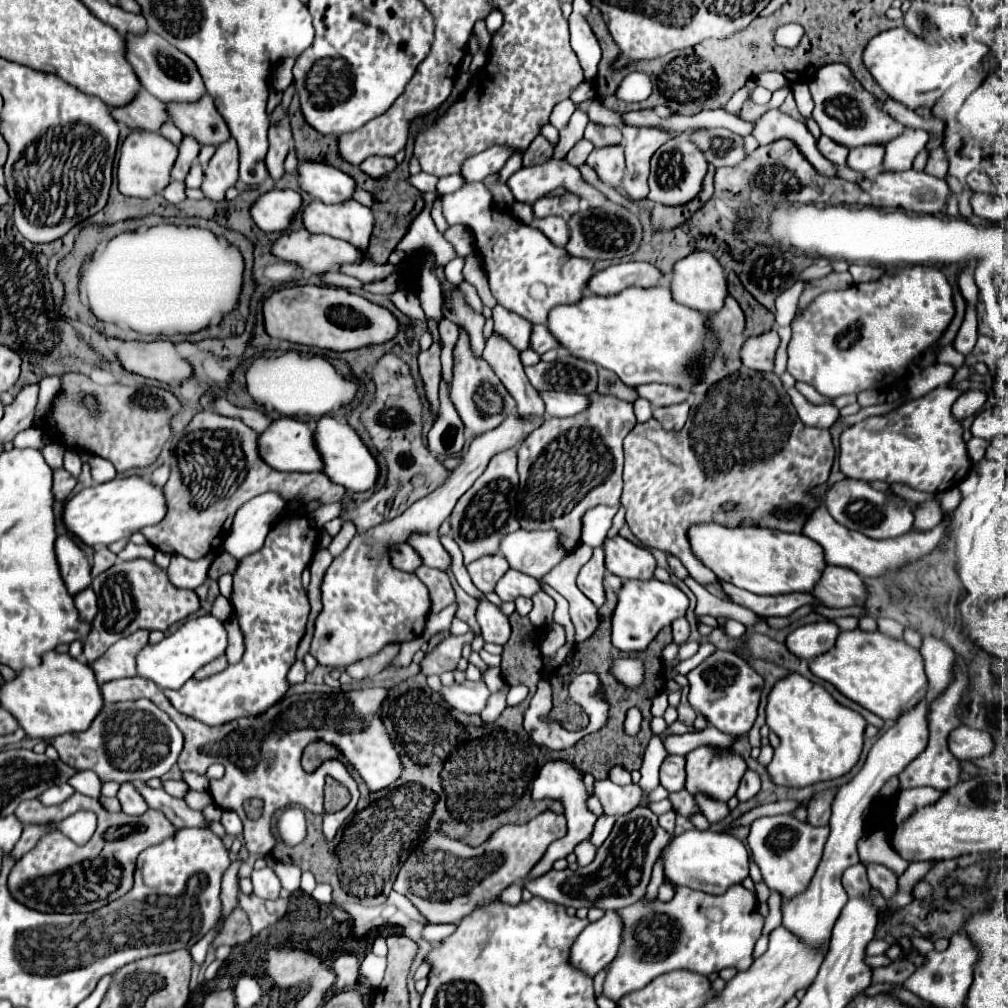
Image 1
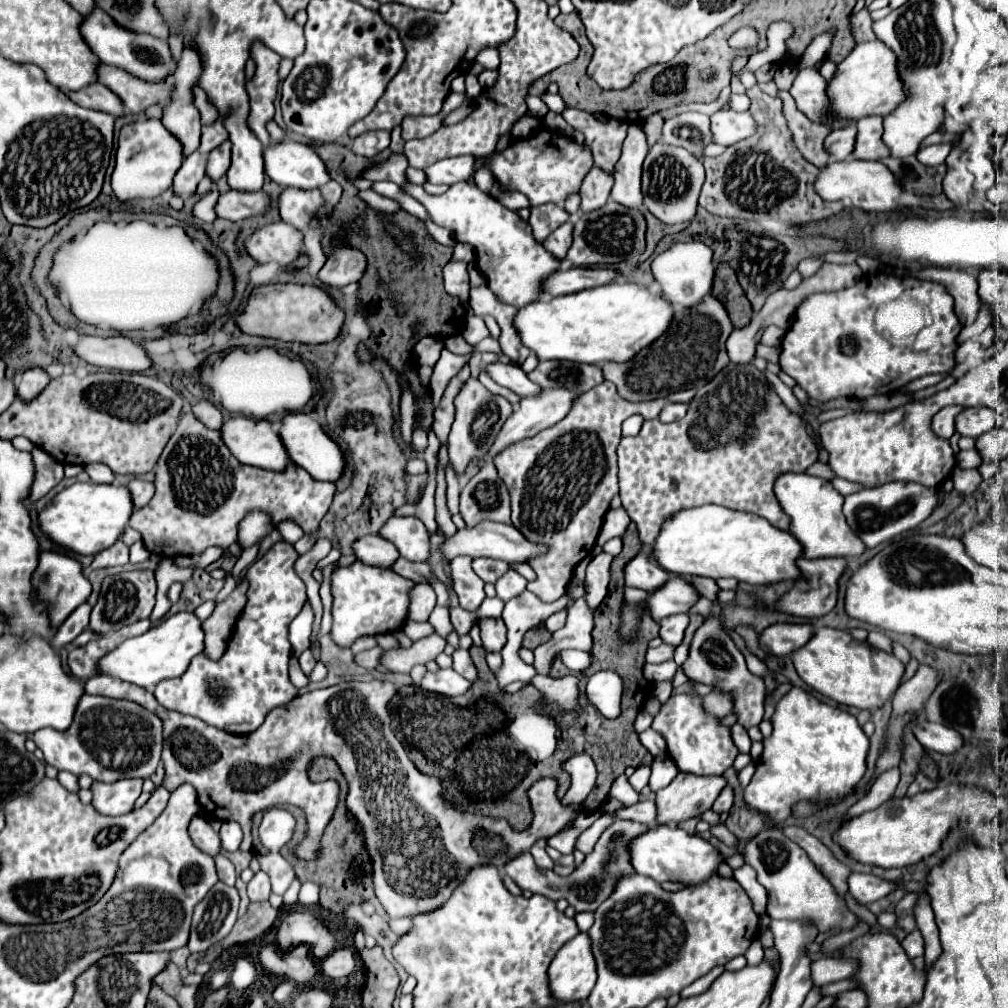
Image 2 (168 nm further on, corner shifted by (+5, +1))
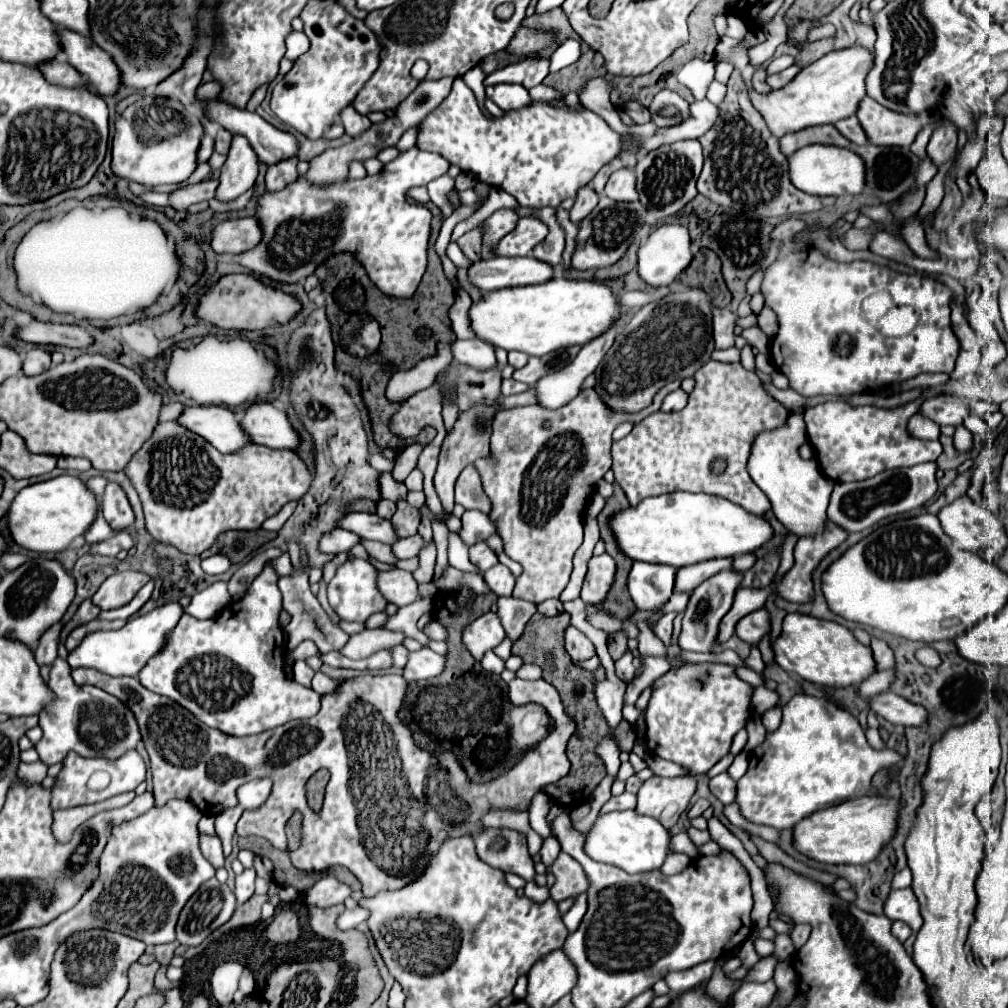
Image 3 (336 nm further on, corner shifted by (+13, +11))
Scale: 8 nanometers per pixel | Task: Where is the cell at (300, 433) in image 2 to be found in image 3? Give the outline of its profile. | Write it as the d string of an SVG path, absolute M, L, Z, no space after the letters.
M269 402L253 404L241 418L241 424L255 444L279 450L297 450L301 446L301 436L289 422L287 412Z

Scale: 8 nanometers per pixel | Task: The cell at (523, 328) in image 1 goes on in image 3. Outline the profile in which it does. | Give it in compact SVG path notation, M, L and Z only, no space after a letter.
M439 342L435 354L425 356L411 370L401 370L401 372L393 374L393 378L389 380L385 396L391 402L393 400L401 402L401 400L413 396L415 392L419 392L423 388L429 388L437 380L437 372L443 372L451 362L453 362L451 344L449 342Z

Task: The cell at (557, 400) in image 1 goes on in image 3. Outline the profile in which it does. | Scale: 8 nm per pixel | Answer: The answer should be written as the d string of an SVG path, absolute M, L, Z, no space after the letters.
M455 340L453 342L453 356L459 364L465 364L469 368L475 370L491 370L497 368L497 358L495 358L495 350L491 348L491 344L487 344L485 340Z

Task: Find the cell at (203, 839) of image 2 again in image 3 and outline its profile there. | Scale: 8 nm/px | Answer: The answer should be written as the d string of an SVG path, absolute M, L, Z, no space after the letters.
M201 834L199 838L199 846L203 856L215 866L221 868L225 864L225 856L223 856L223 848L221 848L221 840L217 836L209 836L209 834Z

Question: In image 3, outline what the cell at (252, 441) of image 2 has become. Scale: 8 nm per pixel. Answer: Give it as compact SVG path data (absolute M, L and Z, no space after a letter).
M189 406L179 422L203 436L223 454L237 452L251 444L251 438L243 430L237 416L225 406Z

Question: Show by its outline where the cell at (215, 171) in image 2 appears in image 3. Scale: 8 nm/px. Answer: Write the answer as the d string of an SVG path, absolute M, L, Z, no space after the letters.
M219 128L215 134L215 152L219 154L227 154L229 146L231 146L231 132L227 132L225 128Z

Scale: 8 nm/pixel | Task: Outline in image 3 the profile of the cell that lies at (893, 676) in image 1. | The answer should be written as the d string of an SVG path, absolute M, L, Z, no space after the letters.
M787 614L783 620L783 632L773 644L775 662L785 672L795 672L803 680L829 686L847 688L859 686L871 674L877 672L877 662L869 646L861 644L845 626L829 620L819 620L807 614Z

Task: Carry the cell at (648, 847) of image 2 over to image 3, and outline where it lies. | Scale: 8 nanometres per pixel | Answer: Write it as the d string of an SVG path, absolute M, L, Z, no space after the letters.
M635 810L609 812L597 818L593 828L587 834L585 850L593 860L607 862L623 868L629 874L659 870L665 858L671 854L671 832L651 816L641 816Z

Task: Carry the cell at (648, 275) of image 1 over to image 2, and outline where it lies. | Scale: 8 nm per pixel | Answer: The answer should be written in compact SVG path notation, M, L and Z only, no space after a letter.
M569 268L569 270L557 270L557 274L551 274L545 278L545 286L541 294L545 296L565 296L579 290L595 288L601 284L609 284L619 274L615 270L595 270L595 268Z

